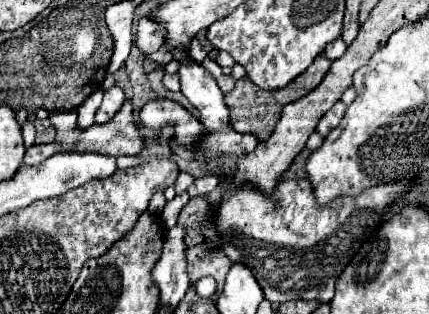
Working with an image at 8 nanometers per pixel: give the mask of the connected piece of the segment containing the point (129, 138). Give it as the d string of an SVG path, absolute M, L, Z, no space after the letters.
M124 99L122 109L112 117L110 123L104 125L92 125L88 129L80 129L76 125L74 119L74 111L52 111L48 115L50 123L56 129L56 139L52 143L46 145L32 145L30 149L26 149L24 155L24 165L40 165L42 161L46 161L48 157L52 157L58 151L76 151L76 153L94 153L94 151L102 151L104 155L136 155L142 147L144 147L144 133L138 129L136 119L132 117L132 103L130 99Z

